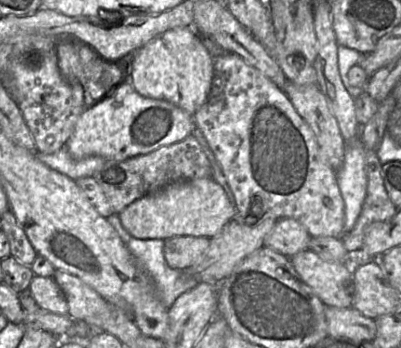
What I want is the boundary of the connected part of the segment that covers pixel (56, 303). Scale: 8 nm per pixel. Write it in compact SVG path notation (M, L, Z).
M34 275L28 289L40 308L55 314L68 314L66 297L53 277Z

